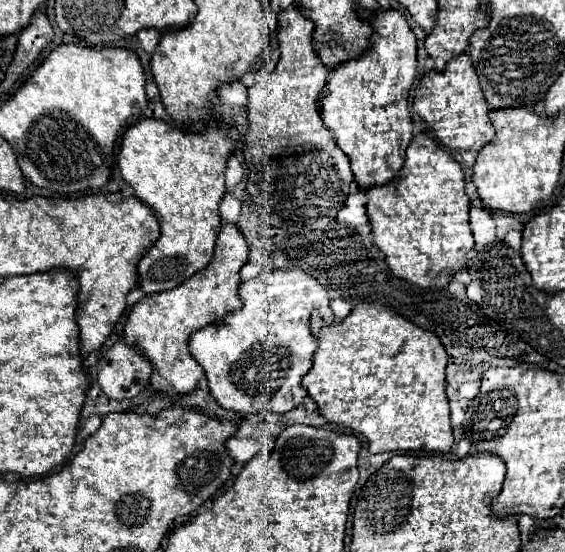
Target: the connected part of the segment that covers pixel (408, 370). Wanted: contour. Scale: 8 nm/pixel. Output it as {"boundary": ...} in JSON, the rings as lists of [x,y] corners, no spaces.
{"boundary":[[[358,304],[342,322],[322,326],[314,364],[302,384],[330,422],[364,434],[372,454],[390,450],[448,452],[454,444],[454,436],[444,380],[446,362],[448,354],[432,330],[420,328],[382,304]]]}

